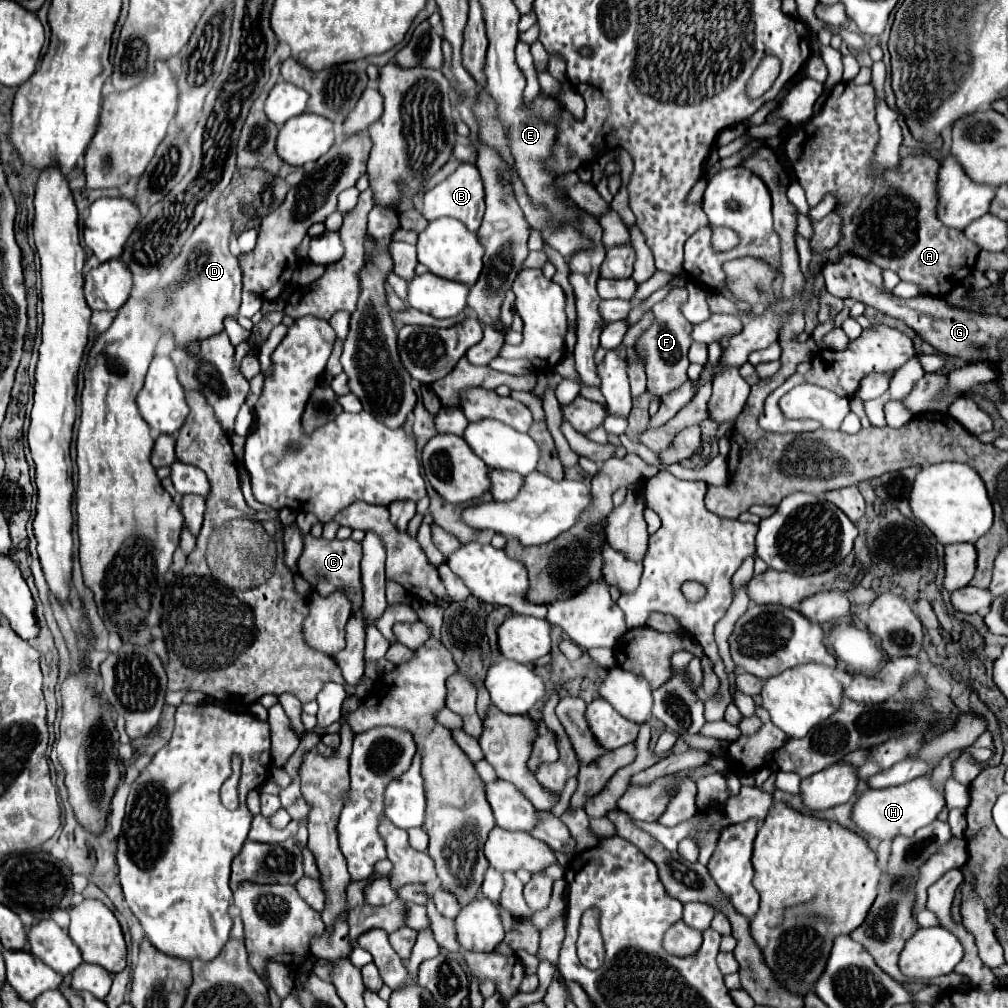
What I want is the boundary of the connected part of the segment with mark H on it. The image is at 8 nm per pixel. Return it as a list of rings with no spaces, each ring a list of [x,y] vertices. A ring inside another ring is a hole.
[[[918,777],[912,779],[904,785],[896,785],[896,787],[888,787],[888,789],[868,789],[864,791],[852,805],[852,821],[858,825],[858,829],[866,835],[872,835],[880,841],[888,839],[892,841],[894,837],[902,835],[914,835],[920,827],[930,825],[938,813],[942,811],[942,807],[946,805],[946,799],[942,793],[938,793],[932,783],[930,777]]]

